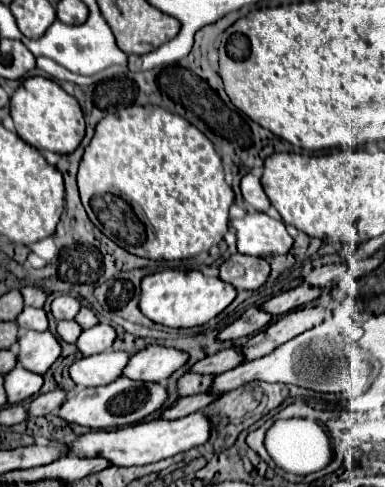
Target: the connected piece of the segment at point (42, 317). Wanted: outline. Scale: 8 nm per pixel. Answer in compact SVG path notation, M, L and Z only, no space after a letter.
M25 308L19 318L17 318L17 324L19 324L19 330L25 332L25 330L47 330L49 328L49 320L47 320L47 312L43 308Z

